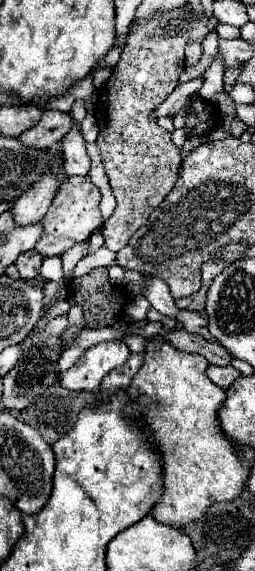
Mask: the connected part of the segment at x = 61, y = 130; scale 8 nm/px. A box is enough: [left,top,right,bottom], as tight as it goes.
[16,111,72,149]

